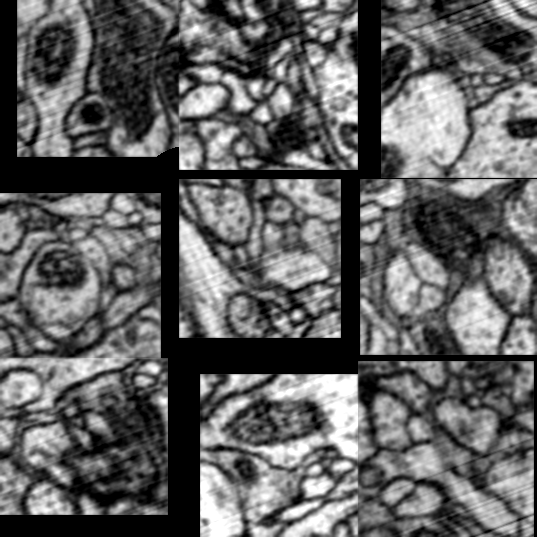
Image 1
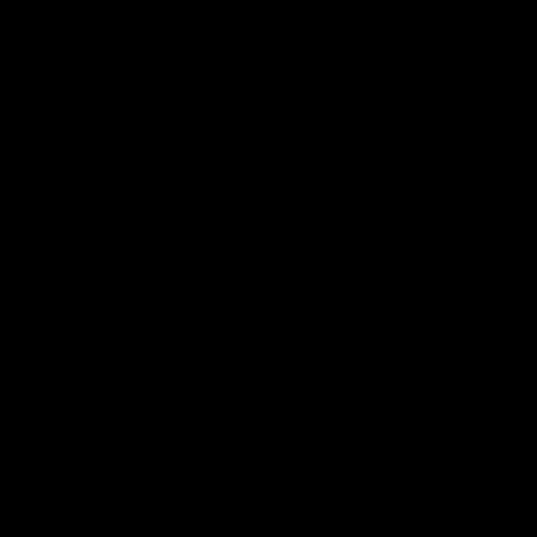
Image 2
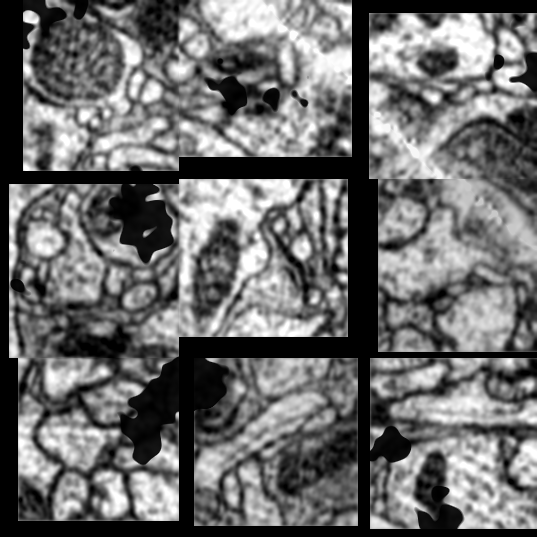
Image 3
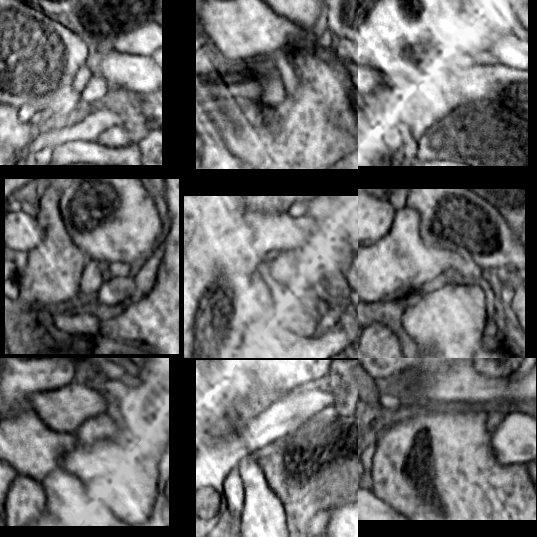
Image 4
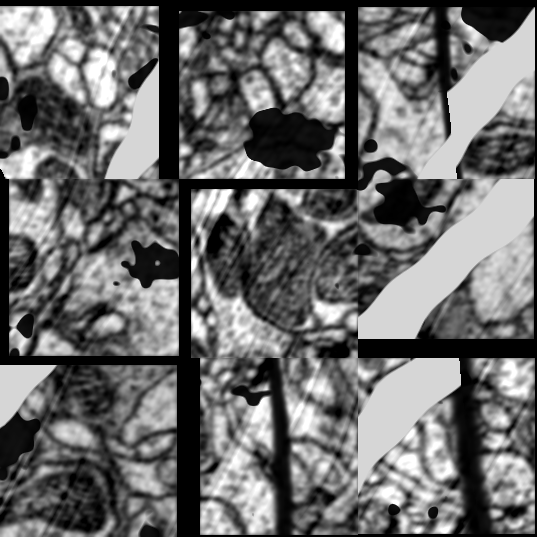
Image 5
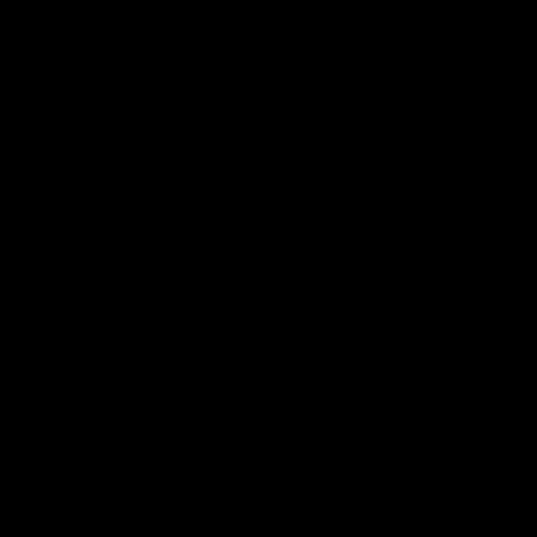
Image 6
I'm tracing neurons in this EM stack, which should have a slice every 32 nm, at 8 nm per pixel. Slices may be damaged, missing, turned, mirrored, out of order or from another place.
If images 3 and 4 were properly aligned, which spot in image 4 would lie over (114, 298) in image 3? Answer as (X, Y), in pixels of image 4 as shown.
(93, 291)

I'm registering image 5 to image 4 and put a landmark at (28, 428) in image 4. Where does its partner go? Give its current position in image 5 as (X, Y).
(317, 93)

